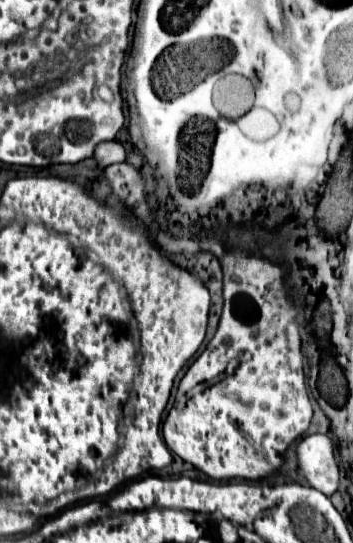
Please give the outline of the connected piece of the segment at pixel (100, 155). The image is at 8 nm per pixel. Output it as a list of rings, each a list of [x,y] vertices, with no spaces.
[[[117,141],[99,143],[99,145],[95,147],[93,159],[97,161],[97,165],[99,165],[101,169],[105,169],[107,165],[123,163],[123,161],[125,161],[125,149],[123,149],[123,145],[121,145],[121,143],[117,143]]]

